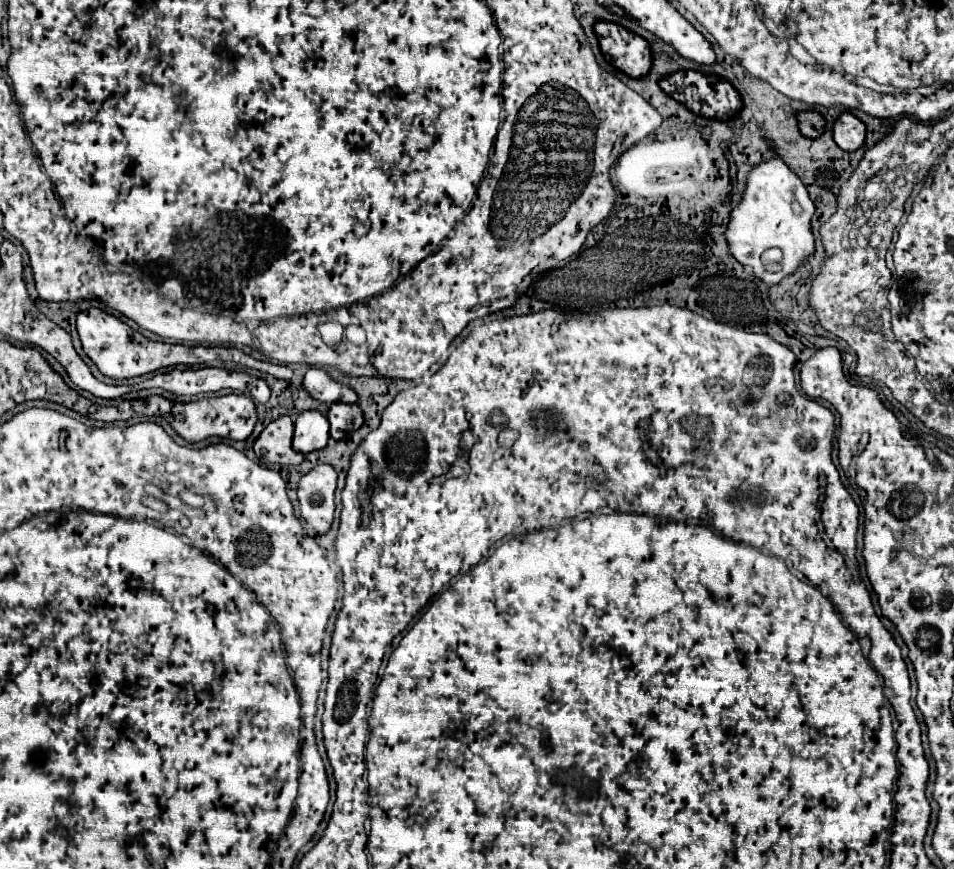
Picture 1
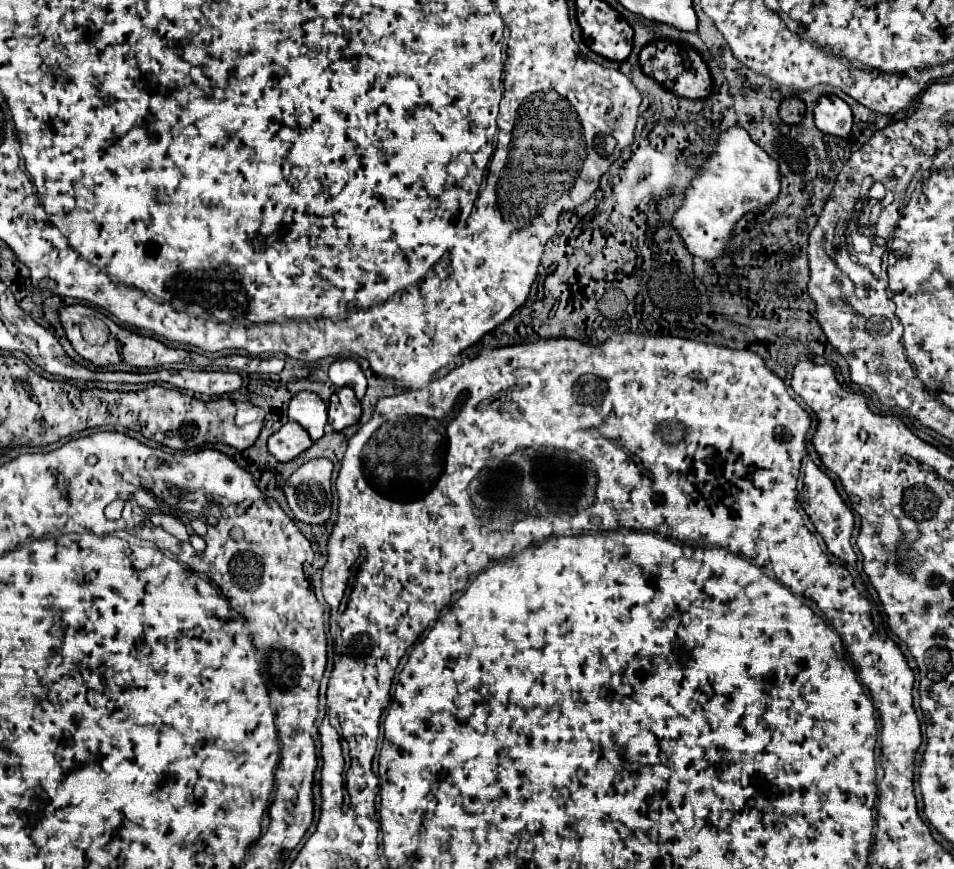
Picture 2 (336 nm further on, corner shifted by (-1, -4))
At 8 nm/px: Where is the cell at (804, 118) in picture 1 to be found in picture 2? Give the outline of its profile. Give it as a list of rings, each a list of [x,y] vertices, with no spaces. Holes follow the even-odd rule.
[[[787,97],[783,99],[781,107],[779,107],[779,117],[783,119],[783,123],[787,125],[795,125],[795,123],[801,123],[803,117],[805,117],[805,105],[801,99],[797,97]]]

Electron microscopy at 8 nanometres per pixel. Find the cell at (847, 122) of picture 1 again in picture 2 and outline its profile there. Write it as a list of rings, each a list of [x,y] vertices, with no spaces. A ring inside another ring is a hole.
[[[835,95],[821,97],[815,107],[815,125],[819,131],[823,131],[827,135],[847,139],[851,135],[851,127],[853,127],[851,107]]]

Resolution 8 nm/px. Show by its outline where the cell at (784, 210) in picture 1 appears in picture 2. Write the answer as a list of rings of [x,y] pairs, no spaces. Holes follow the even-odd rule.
[[[733,127],[731,131],[721,133],[713,155],[707,159],[707,163],[701,167],[701,173],[693,179],[691,187],[687,189],[685,201],[679,211],[675,211],[671,225],[679,231],[681,239],[685,241],[687,249],[695,255],[701,257],[703,261],[715,261],[721,259],[727,253],[727,247],[735,235],[735,225],[739,219],[747,215],[747,211],[759,213],[773,205],[779,197],[781,185],[779,185],[779,163],[771,159],[757,143],[751,141],[749,133],[741,127]]]

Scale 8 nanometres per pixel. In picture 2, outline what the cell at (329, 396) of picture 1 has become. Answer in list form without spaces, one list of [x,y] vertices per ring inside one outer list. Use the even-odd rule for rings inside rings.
[[[339,359],[329,367],[329,379],[335,387],[351,387],[359,399],[363,399],[367,389],[367,379],[353,359]]]

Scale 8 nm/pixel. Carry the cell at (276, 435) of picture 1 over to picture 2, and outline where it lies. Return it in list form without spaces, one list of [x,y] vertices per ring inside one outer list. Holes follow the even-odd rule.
[[[287,421],[279,431],[269,437],[269,453],[281,463],[293,461],[311,445],[313,441],[309,439],[307,431],[295,421]]]

